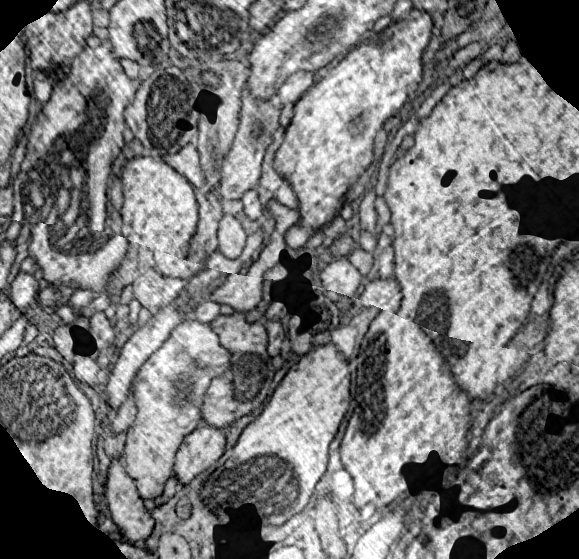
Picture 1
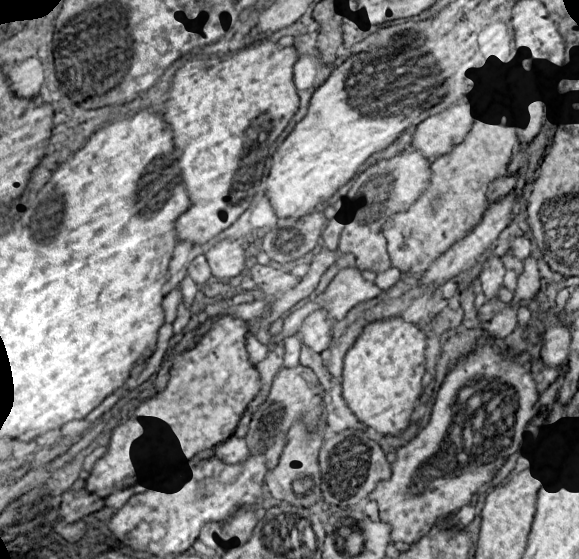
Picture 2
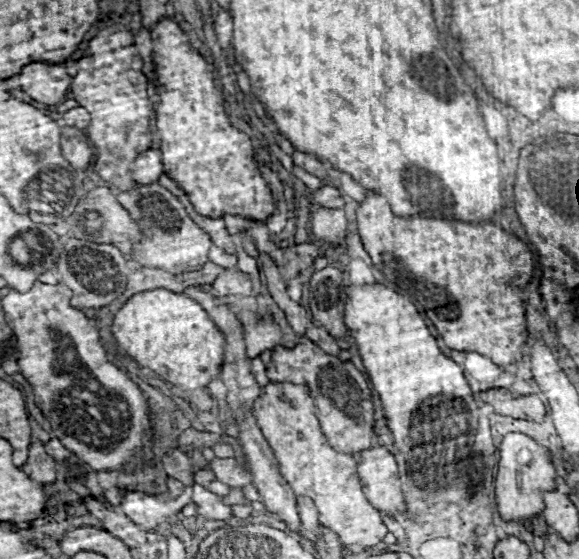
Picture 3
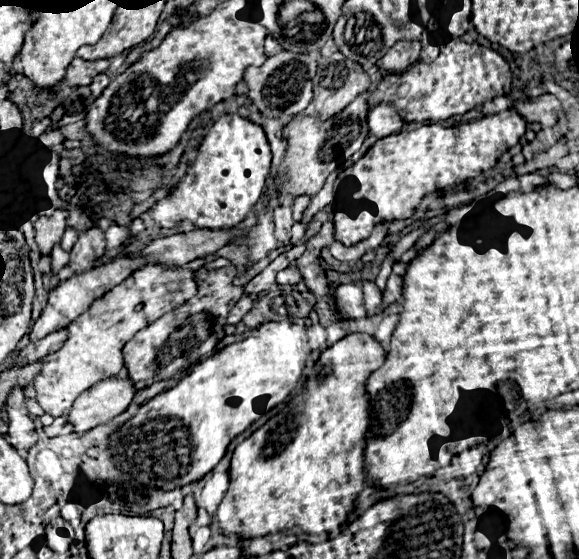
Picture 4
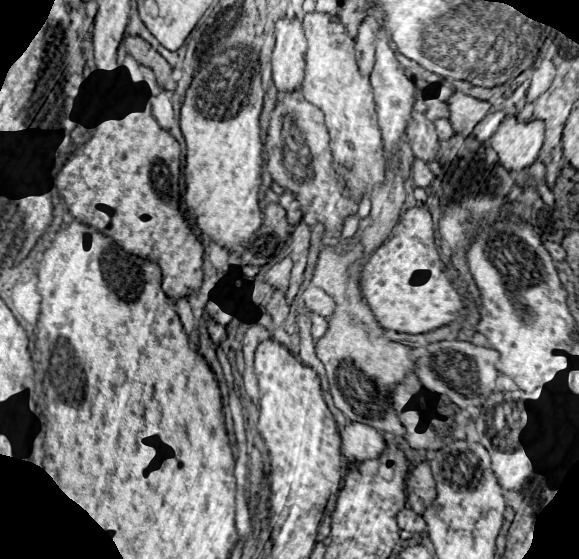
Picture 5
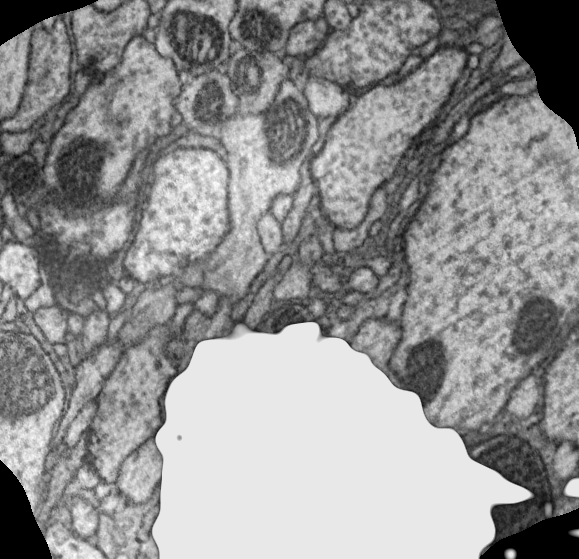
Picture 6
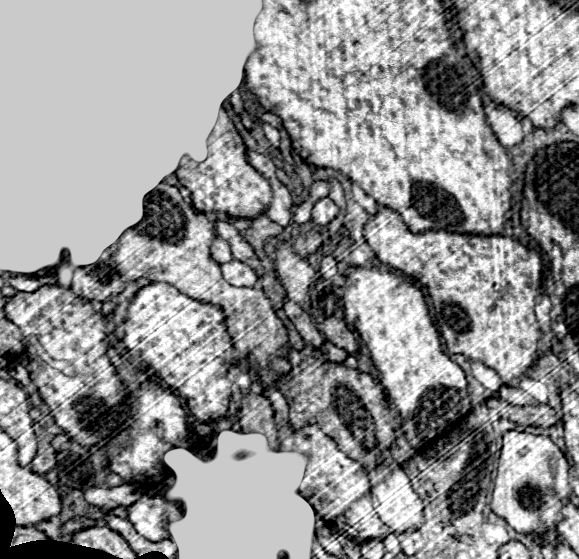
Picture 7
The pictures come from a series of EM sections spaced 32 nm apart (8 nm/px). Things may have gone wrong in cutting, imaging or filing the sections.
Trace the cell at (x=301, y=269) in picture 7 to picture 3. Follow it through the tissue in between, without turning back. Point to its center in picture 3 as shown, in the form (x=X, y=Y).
(x=295, y=287)

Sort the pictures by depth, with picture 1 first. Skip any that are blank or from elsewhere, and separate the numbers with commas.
1, 2, 3, 4, 5, 6, 7

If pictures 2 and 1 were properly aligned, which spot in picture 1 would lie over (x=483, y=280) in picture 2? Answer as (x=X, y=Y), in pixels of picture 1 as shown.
(x=112, y=333)

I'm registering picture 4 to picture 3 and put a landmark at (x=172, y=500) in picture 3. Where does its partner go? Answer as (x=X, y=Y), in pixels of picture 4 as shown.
(x=53, y=189)

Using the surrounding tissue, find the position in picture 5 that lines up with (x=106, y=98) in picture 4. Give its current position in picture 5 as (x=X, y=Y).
(x=538, y=246)

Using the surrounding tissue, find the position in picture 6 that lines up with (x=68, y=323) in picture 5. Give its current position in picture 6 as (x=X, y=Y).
(x=504, y=354)

